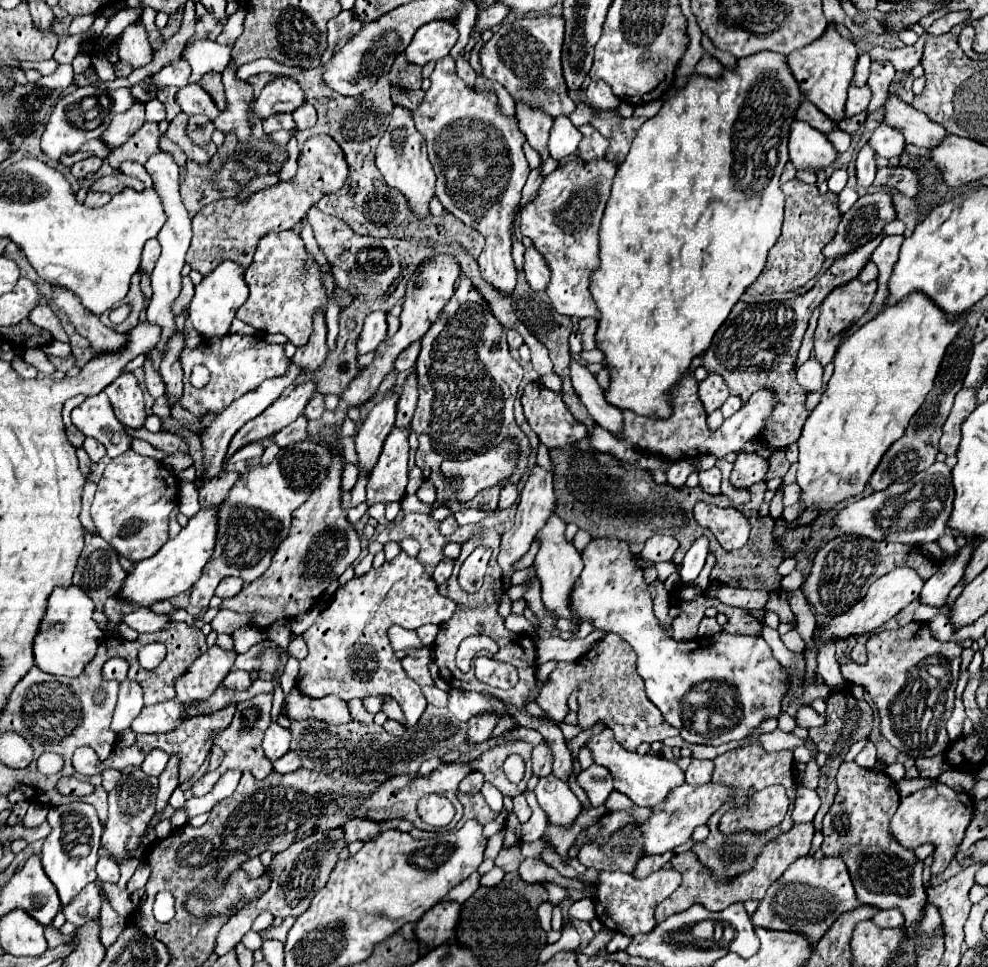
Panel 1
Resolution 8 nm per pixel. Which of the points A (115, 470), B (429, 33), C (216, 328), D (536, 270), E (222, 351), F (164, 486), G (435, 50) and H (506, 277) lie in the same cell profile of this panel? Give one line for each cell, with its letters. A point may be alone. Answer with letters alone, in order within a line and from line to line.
A F
B G
C
D
E
H

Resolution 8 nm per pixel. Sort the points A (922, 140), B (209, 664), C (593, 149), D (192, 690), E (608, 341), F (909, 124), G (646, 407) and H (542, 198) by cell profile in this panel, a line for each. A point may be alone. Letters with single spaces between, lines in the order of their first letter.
A F
B D
C
E G
H

